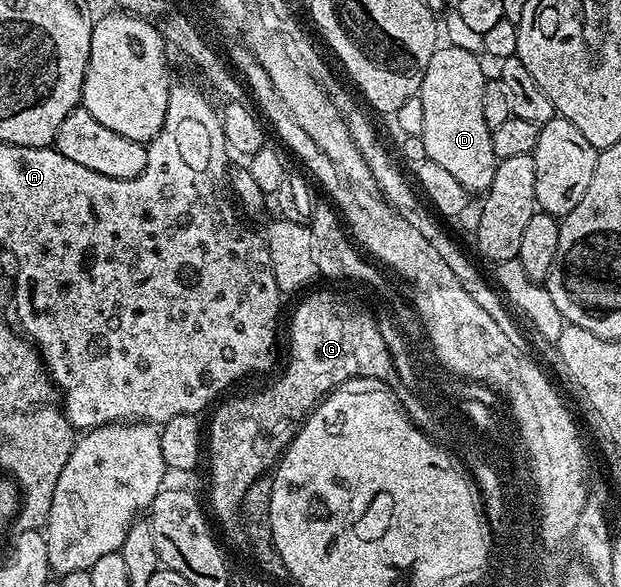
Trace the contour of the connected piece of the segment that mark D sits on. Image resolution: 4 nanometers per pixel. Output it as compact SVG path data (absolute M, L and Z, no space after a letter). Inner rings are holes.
M450 44L438 45L433 51L431 60L427 60L421 71L421 89L419 97L423 104L423 132L419 145L425 149L424 157L430 162L439 164L439 168L447 168L455 180L459 180L470 192L484 192L489 189L493 179L495 159L491 148L491 131L483 118L483 94L487 83L485 70L481 67L480 57L471 51Z

